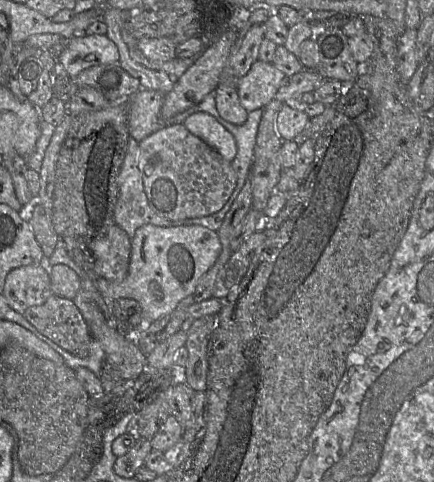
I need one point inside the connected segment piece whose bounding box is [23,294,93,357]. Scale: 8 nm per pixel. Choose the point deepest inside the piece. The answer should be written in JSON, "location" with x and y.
{"location":[58,318]}

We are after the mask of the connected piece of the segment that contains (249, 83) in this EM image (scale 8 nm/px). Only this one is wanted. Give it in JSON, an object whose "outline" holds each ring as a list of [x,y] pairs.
{"outline":[[[258,59],[237,83],[241,105],[248,111],[263,109],[272,100],[287,76],[273,63]]]}

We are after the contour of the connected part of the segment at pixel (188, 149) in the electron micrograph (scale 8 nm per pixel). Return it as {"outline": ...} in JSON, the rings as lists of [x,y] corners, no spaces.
{"outline":[[[183,124],[164,125],[139,141],[139,166],[150,207],[170,220],[198,218],[218,212],[231,197],[237,182],[232,162],[189,132]]]}

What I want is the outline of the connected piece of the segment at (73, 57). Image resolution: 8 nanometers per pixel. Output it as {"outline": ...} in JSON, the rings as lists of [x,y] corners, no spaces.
{"outline":[[[107,35],[72,36],[58,58],[58,66],[70,77],[93,66],[118,62],[118,48]]]}

